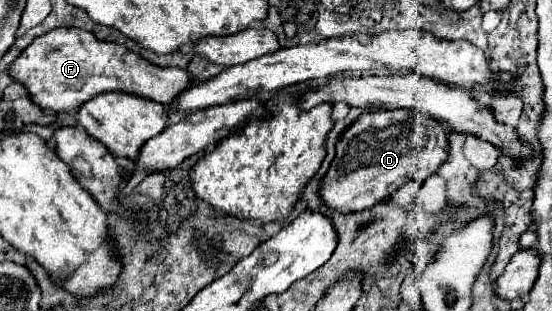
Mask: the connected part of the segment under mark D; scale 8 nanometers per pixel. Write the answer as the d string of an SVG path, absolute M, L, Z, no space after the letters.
M420 110L364 112L338 140L336 156L322 182L322 200L342 214L372 208L410 180L424 182L448 158L448 132Z

